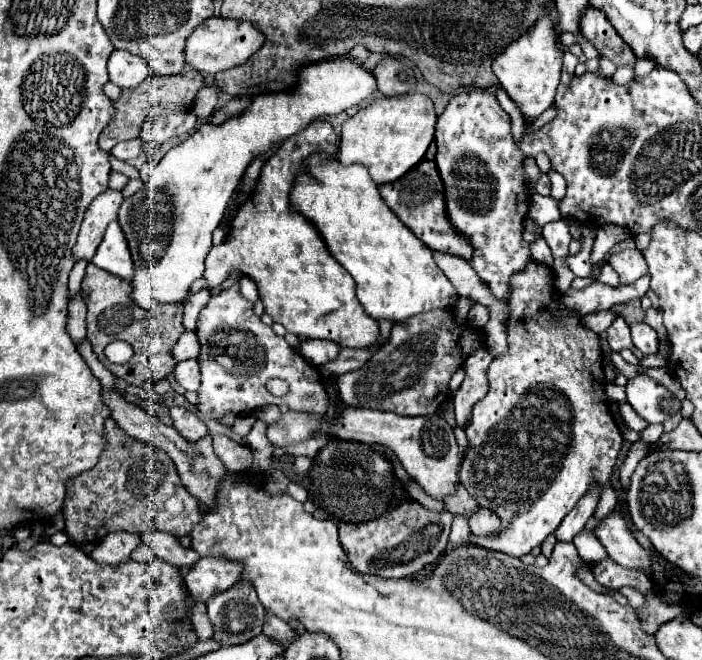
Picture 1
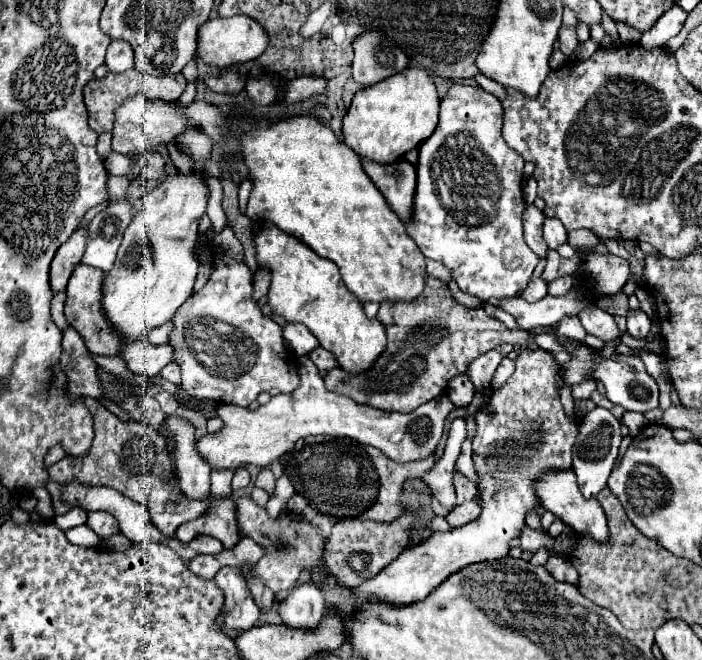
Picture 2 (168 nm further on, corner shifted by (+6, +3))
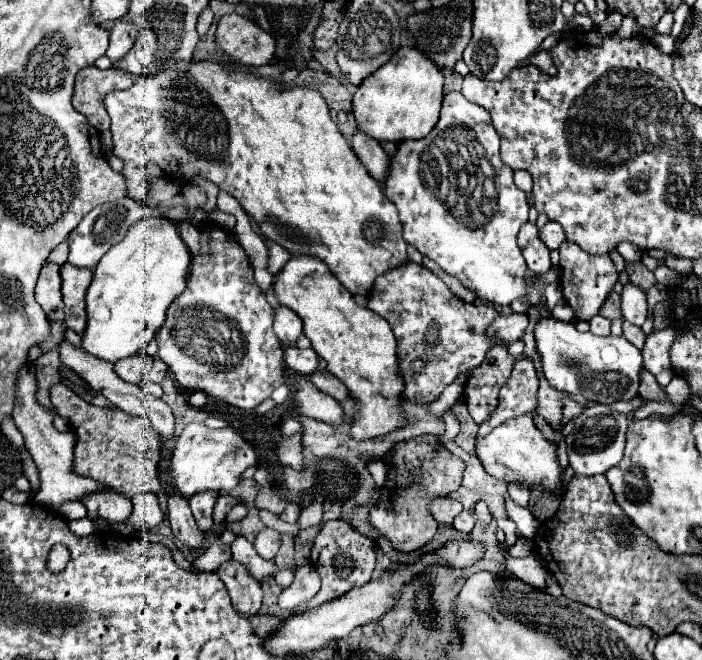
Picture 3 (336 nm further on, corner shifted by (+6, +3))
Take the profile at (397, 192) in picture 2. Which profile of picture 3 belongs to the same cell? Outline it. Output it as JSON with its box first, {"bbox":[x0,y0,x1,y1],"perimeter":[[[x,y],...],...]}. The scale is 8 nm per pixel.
{"bbox":[351,130,389,182],"perimeter":[[[355,130],[353,140],[351,140],[353,152],[359,156],[359,160],[365,164],[369,174],[377,180],[383,182],[387,172],[389,172],[389,156],[383,152],[377,140],[365,136],[365,132]]]}

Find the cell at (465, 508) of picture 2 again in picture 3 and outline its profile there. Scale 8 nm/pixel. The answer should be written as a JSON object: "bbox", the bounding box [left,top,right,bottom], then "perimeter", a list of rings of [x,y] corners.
{"bbox":[429,498,463,526],"perimeter":[[[435,498],[431,504],[429,504],[429,512],[433,514],[433,518],[439,522],[439,524],[447,524],[451,526],[453,524],[453,518],[463,510],[463,506],[457,502],[457,500],[451,500],[451,498]]]}

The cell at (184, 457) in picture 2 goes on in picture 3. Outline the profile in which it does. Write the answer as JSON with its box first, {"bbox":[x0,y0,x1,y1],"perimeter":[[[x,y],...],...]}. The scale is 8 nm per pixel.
{"bbox":[189,492,217,532],"perimeter":[[[199,492],[189,500],[189,506],[191,506],[191,512],[195,516],[195,522],[203,532],[209,532],[213,528],[215,500],[217,500],[215,492]]]}

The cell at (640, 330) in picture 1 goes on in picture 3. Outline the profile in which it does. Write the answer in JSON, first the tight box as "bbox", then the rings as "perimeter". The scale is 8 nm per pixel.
{"bbox":[621,282,647,326],"perimeter":[[[633,282],[623,284],[623,292],[621,292],[621,312],[623,318],[635,326],[641,326],[647,318],[647,296],[645,292],[635,286]]]}

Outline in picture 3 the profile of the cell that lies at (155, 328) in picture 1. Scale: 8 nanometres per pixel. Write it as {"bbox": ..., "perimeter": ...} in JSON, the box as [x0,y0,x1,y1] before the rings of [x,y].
{"bbox":[61,264,93,336],"perimeter":[[[63,264],[61,270],[61,292],[63,292],[63,312],[67,328],[73,328],[79,336],[85,332],[87,316],[85,316],[85,294],[93,272],[87,268],[75,268],[71,264]]]}

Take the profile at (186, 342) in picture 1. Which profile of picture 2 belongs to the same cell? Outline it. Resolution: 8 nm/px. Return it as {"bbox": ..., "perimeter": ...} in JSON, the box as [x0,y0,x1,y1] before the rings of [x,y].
{"bbox":[123,340,173,378],"perimeter":[[[137,340],[123,350],[123,360],[135,374],[151,378],[157,376],[169,362],[173,362],[173,348],[171,344],[155,346],[147,340]]]}

